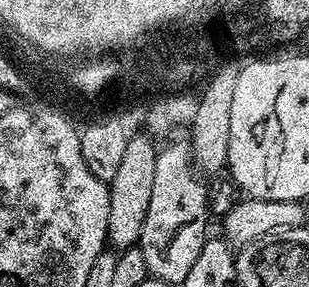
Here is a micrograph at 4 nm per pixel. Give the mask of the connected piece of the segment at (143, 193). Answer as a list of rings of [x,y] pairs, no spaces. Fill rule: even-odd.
[[[133,133],[129,137],[118,173],[108,188],[110,196],[108,242],[117,251],[127,250],[129,246],[139,243],[142,224],[146,224],[146,208],[150,208],[150,196],[154,189],[154,164],[158,146],[147,133],[141,133]]]

